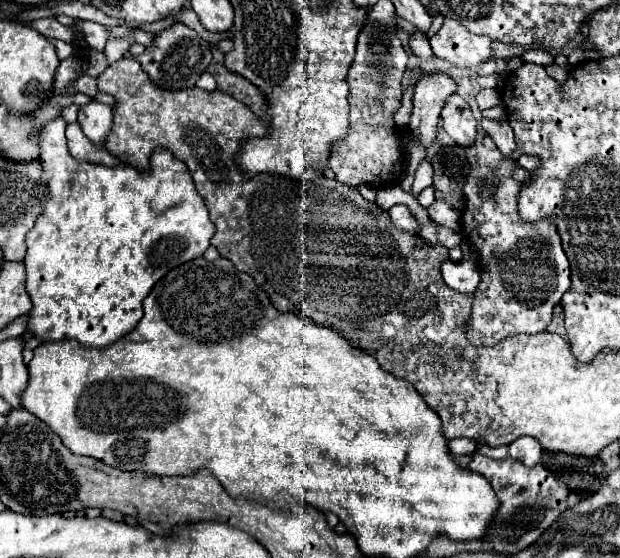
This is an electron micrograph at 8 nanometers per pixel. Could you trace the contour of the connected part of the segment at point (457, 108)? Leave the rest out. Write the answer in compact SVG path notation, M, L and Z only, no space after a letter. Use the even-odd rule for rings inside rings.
M452 94L446 98L444 108L440 112L442 118L442 126L444 130L452 136L452 140L458 146L470 146L476 140L476 120L470 112L470 106L466 104L466 100L458 94Z

